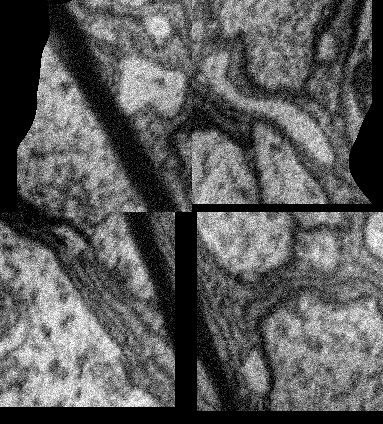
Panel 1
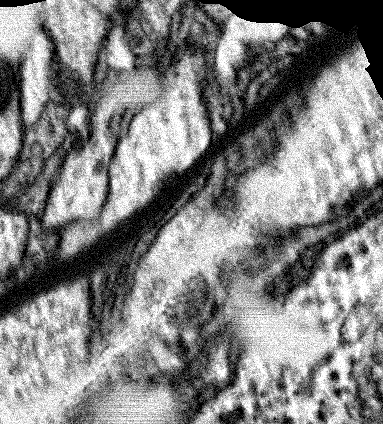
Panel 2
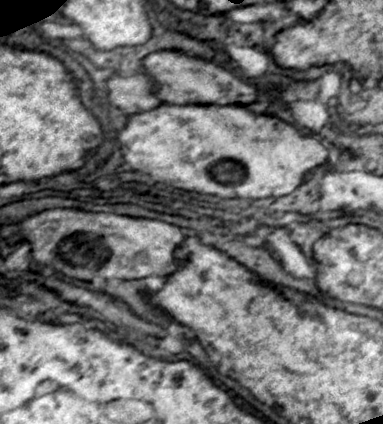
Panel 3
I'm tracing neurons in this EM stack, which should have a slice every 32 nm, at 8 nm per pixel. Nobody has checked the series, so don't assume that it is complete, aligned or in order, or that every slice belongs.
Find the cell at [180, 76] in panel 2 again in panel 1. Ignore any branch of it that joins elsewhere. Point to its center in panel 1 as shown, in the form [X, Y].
[214, 199]

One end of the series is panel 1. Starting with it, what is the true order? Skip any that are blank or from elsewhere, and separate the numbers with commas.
1, 3, 2

